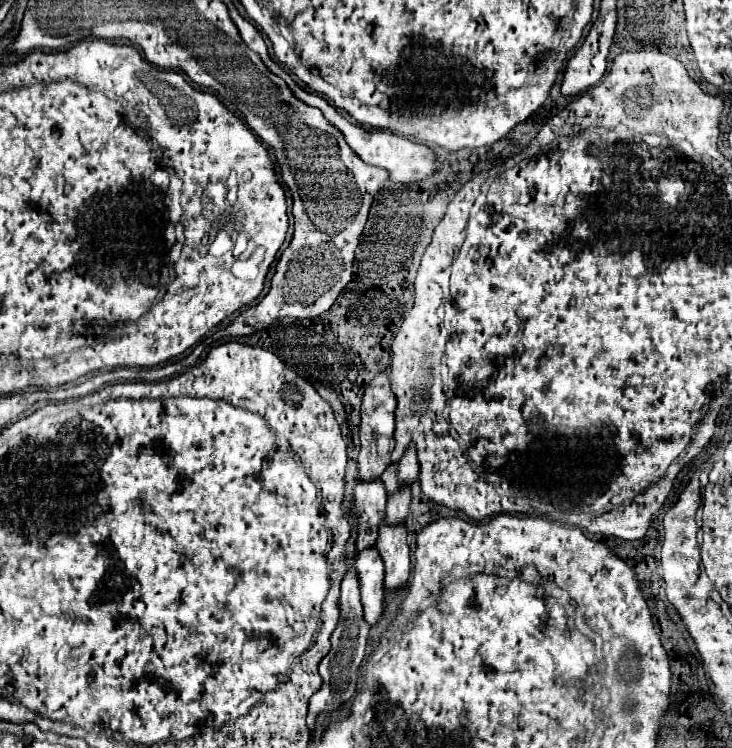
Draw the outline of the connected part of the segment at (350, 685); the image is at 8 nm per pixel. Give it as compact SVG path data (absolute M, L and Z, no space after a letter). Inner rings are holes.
M349 558L349 566L347 572L343 576L341 582L341 598L339 598L339 624L331 634L331 650L329 654L319 662L319 674L323 678L323 686L319 692L315 692L309 700L309 730L313 732L315 728L315 716L319 712L333 712L337 710L341 704L349 702L357 690L357 670L359 664L365 656L365 644L367 644L367 634L371 630L371 626L367 624L365 616L363 616L363 604L361 604L361 590L359 590L359 576L357 570L353 566L353 558Z

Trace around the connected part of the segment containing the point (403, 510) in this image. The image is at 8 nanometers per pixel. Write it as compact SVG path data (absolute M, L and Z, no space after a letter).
M401 484L395 492L387 496L387 522L391 524L405 522L409 514L409 502L411 502L411 488L407 484Z

